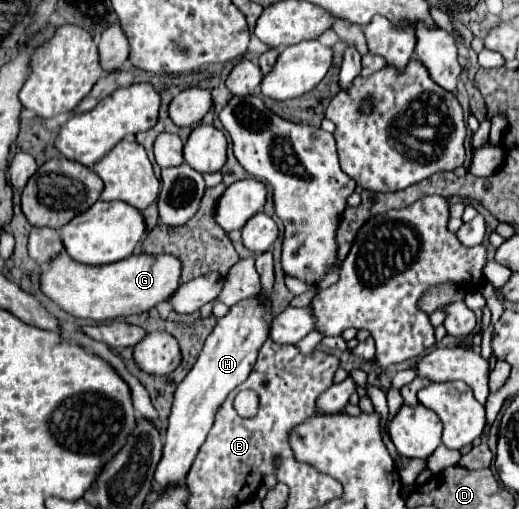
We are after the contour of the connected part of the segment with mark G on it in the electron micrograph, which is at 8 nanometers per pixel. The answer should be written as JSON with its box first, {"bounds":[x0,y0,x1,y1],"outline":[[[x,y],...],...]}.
{"bounds":[41,252,183,322],"outline":[[[63,252],[41,272],[41,290],[75,318],[103,322],[119,316],[149,312],[159,302],[171,298],[179,288],[181,270],[183,264],[173,254],[133,254],[113,264],[87,266],[75,262],[67,252]]]}

